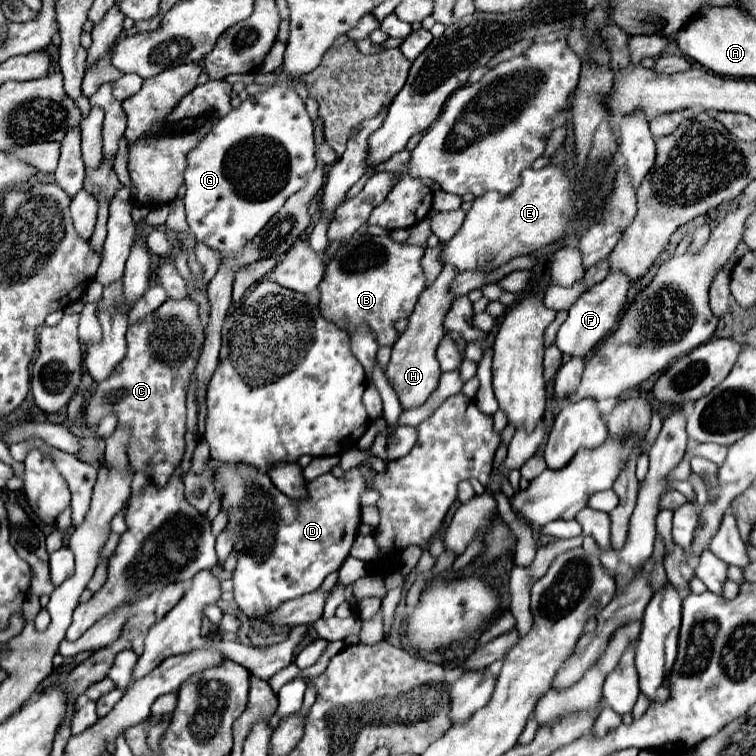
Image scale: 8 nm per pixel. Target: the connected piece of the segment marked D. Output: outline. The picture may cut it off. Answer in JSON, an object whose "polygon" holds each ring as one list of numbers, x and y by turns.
{"polygon":[[362,461,358,467,346,471,344,477,334,477,332,473,324,473,314,481,308,481,308,499,292,501,284,493,280,493,270,481,266,471,248,467,248,465,222,465,218,469,216,485,220,485,222,499,230,505,230,537,234,543,234,551,238,553,238,565,234,571,234,601,240,611,248,619,264,619,268,613,276,611,284,601,302,597,306,593,316,591,328,573,340,569,344,559,350,553,354,537,360,525,360,497,368,489,368,477,362,469,370,465]]}

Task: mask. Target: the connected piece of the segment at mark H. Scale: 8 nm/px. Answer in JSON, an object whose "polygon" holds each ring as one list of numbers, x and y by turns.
{"polygon":[[452,265,442,267,436,281,420,293,414,313,408,319,408,323,410,323,408,329,400,335,400,339,396,341,396,347,392,347,392,359,388,363,386,377,392,383,404,409,422,405,438,385,442,371,440,371,440,365,436,359,436,349,438,349,438,343,442,341,442,337,446,335,444,317,446,317,448,309,452,307,452,301,456,299,456,297,452,297,450,289,448,289,450,281,454,281,456,275,458,273,456,273,456,269,452,269]]}

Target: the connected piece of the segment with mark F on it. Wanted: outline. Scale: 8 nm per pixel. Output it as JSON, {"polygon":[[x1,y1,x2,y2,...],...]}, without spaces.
{"polygon":[[610,273,602,283,594,285,586,293,580,295,580,299,570,307,568,319,558,329,556,345,566,355,588,355,616,325,624,305,626,305,626,293,628,293,628,277,624,273]]}

